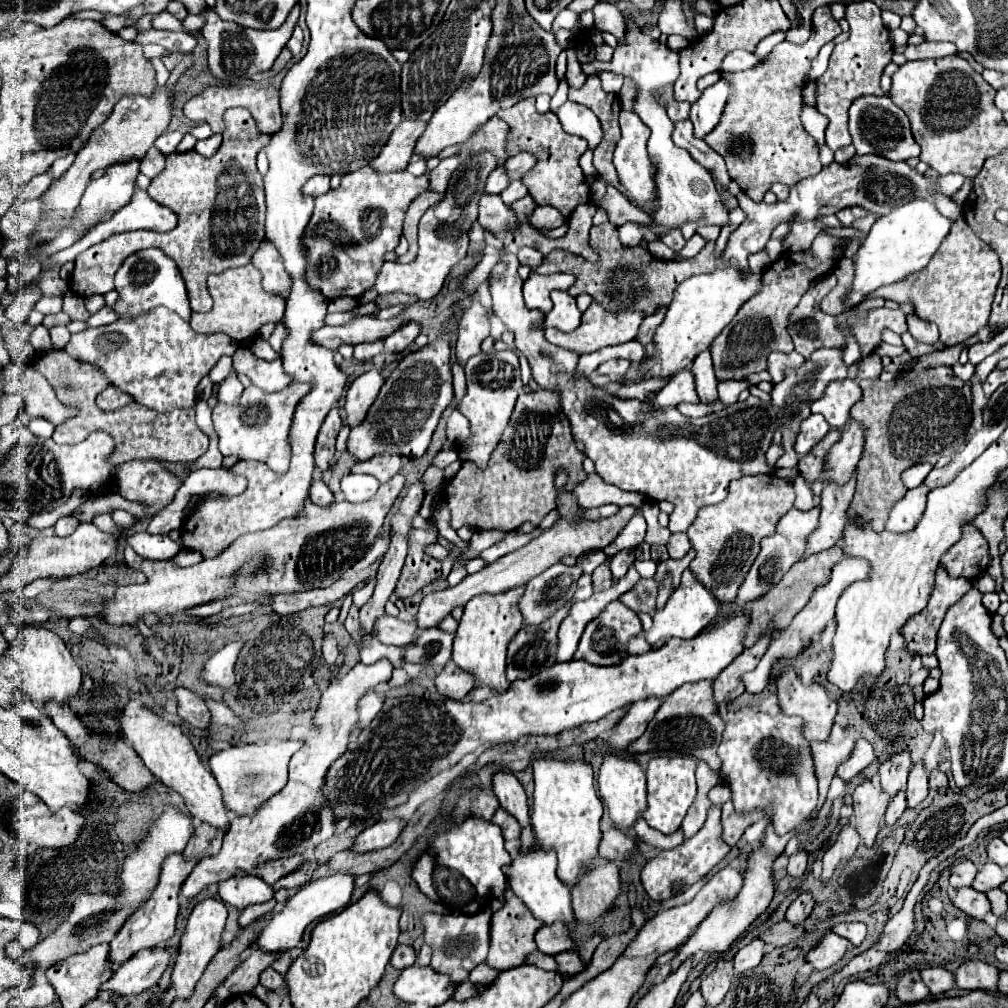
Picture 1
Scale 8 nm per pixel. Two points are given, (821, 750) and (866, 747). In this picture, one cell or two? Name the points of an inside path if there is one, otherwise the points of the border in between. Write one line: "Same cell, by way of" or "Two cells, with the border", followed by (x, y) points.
Two cells, with the border (837, 775), (838, 766), (840, 766), (840, 764), (846, 763), (846, 760), (850, 759), (850, 756), (854, 751), (857, 741)

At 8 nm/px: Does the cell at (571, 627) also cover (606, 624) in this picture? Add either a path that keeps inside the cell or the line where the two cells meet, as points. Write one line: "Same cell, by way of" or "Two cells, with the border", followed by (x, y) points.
Two cells, with the border (573, 659), (586, 626), (594, 618), (601, 616), (610, 602), (618, 599)

